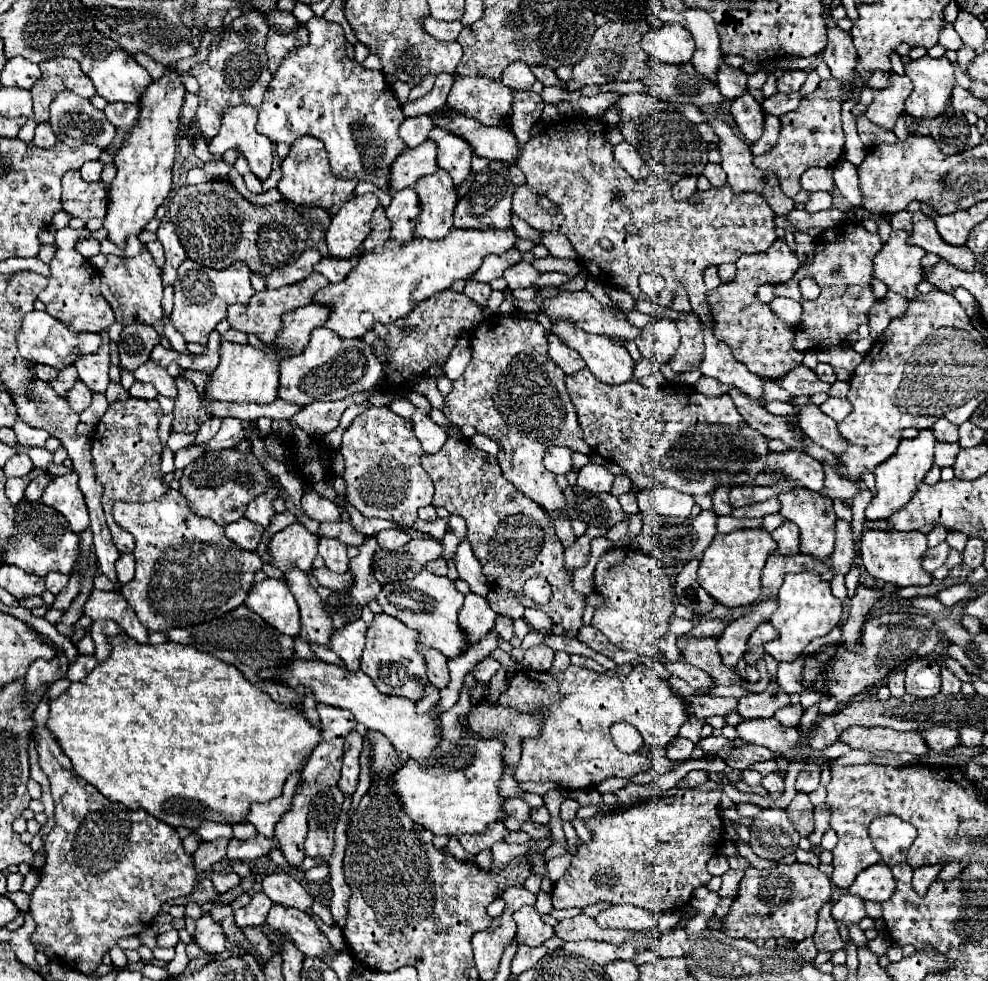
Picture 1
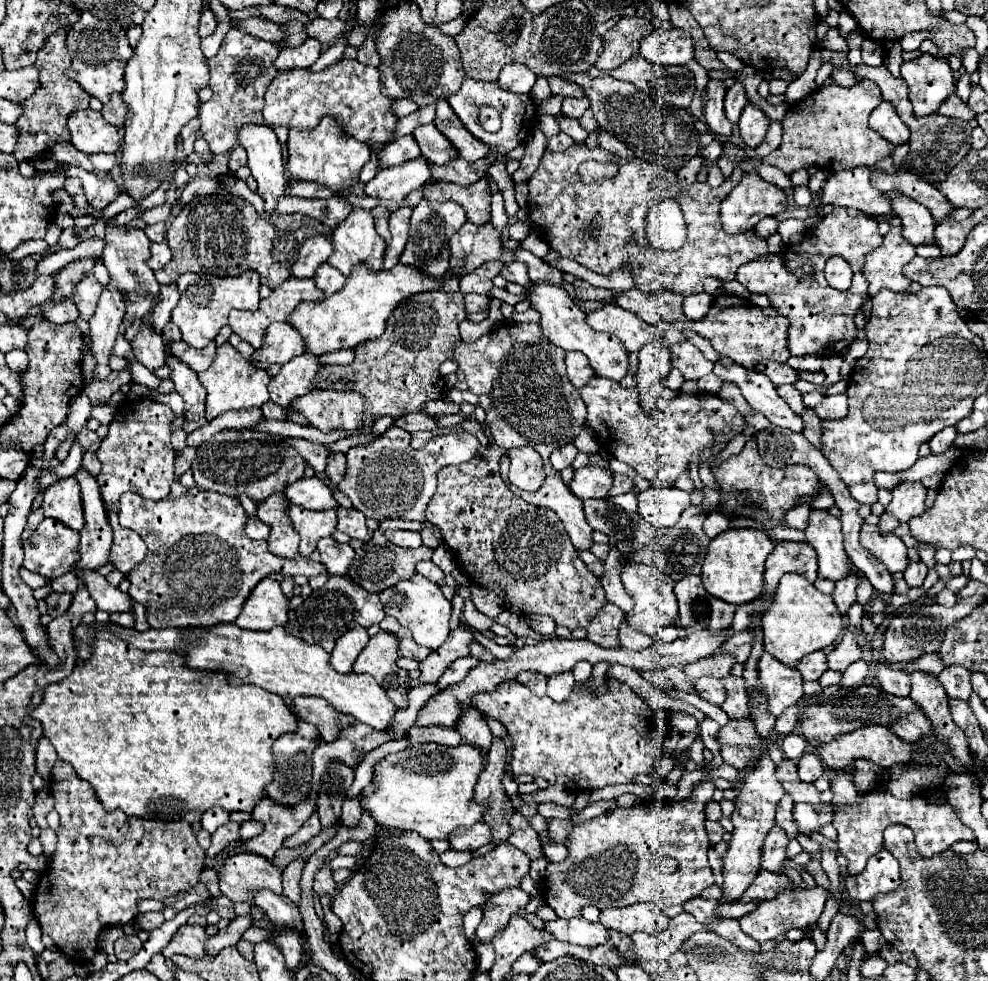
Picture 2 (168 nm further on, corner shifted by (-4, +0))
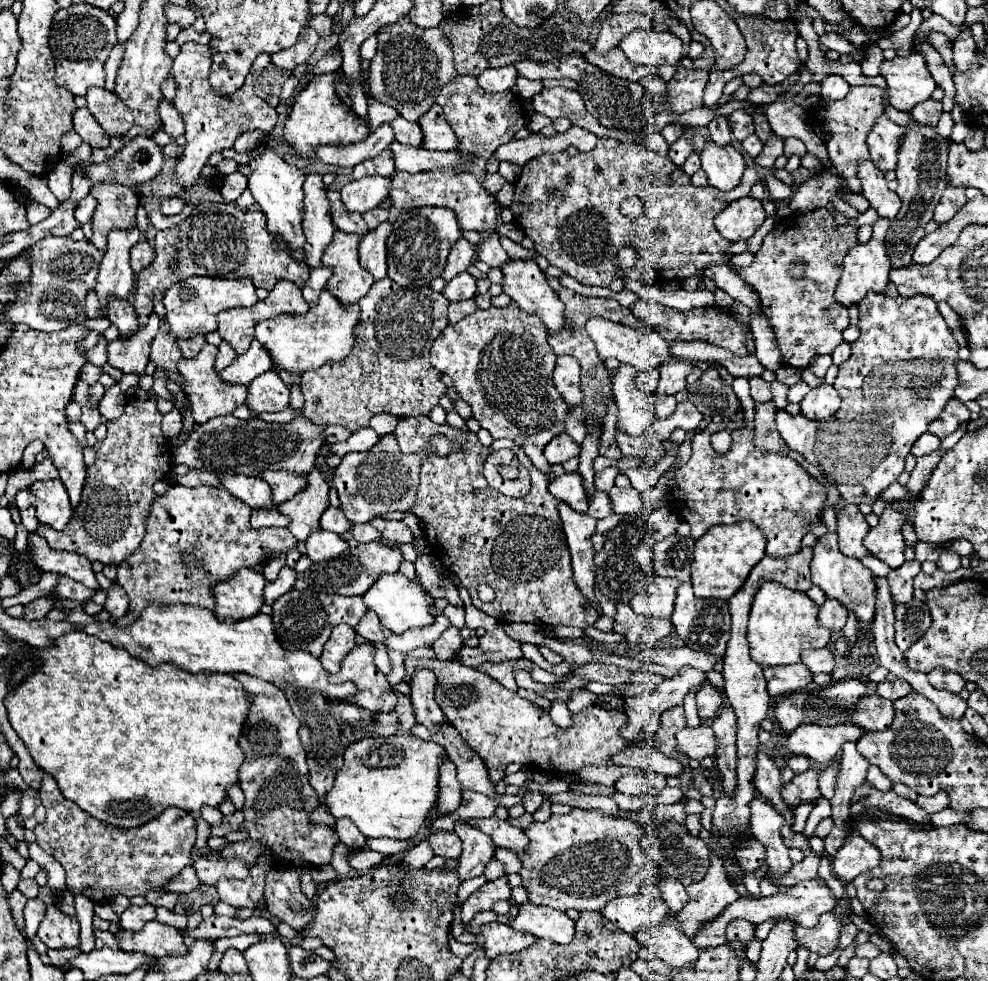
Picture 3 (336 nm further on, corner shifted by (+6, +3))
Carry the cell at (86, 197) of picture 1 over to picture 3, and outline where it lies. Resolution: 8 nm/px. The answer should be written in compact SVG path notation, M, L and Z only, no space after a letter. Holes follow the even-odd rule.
M58 163L50 173L48 173L48 187L50 191L56 195L56 199L60 203L64 203L66 199L70 199L70 179L72 179L72 167L68 167L66 163Z

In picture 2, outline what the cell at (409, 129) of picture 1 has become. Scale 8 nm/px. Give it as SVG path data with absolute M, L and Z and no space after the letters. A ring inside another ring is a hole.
M406 134L402 138L396 138L392 144L388 144L382 154L380 154L380 164L384 168L388 166L396 166L396 164L402 164L406 160L412 160L420 156L420 148L418 144L414 144L414 136L412 134Z

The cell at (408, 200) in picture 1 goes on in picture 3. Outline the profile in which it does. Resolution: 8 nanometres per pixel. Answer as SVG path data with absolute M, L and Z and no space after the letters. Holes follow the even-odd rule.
M382 223L368 235L364 235L358 245L360 265L364 265L364 269L370 271L376 281L386 277L386 237L390 233L392 223Z

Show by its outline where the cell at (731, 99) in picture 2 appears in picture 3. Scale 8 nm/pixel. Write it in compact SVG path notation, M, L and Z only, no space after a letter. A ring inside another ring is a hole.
M718 115L718 117L708 125L708 129L710 129L710 139L712 139L716 145L724 147L724 145L728 145L728 143L732 141L732 133L730 133L730 127L728 127L726 117Z

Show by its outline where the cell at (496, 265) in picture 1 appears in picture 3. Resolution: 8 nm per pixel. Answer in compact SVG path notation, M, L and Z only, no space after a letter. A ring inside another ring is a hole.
M460 273L458 277L454 277L452 281L446 283L446 289L442 291L442 295L450 301L464 301L464 299L472 299L476 295L476 279L468 273Z

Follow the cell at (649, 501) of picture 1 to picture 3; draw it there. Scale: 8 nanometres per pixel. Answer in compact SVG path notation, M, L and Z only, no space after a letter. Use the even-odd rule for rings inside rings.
M612 487L608 493L606 493L612 501L612 509L614 513L618 515L626 515L626 513L636 513L644 507L642 503L642 493L628 487L628 489L620 489L620 487Z

